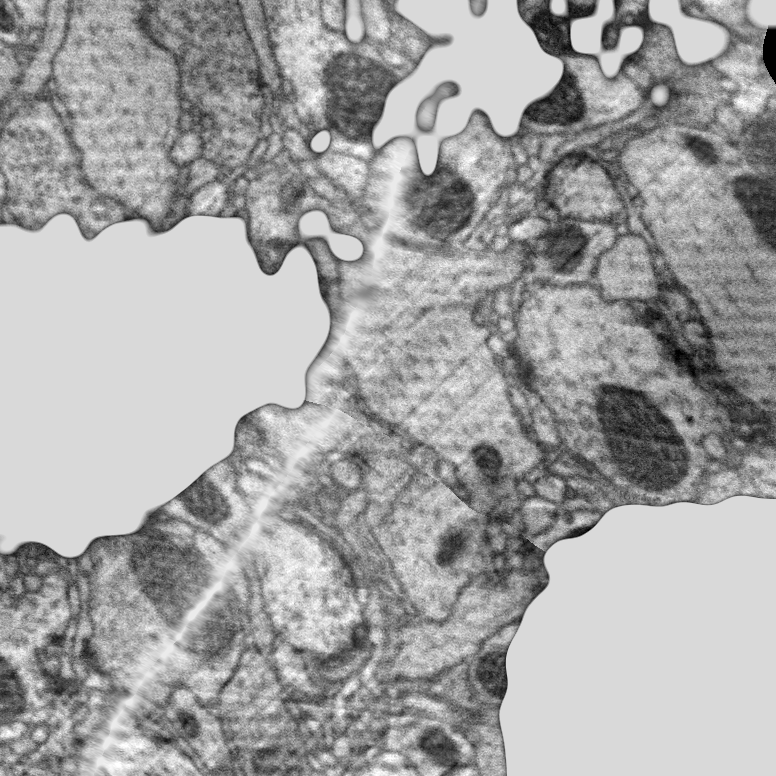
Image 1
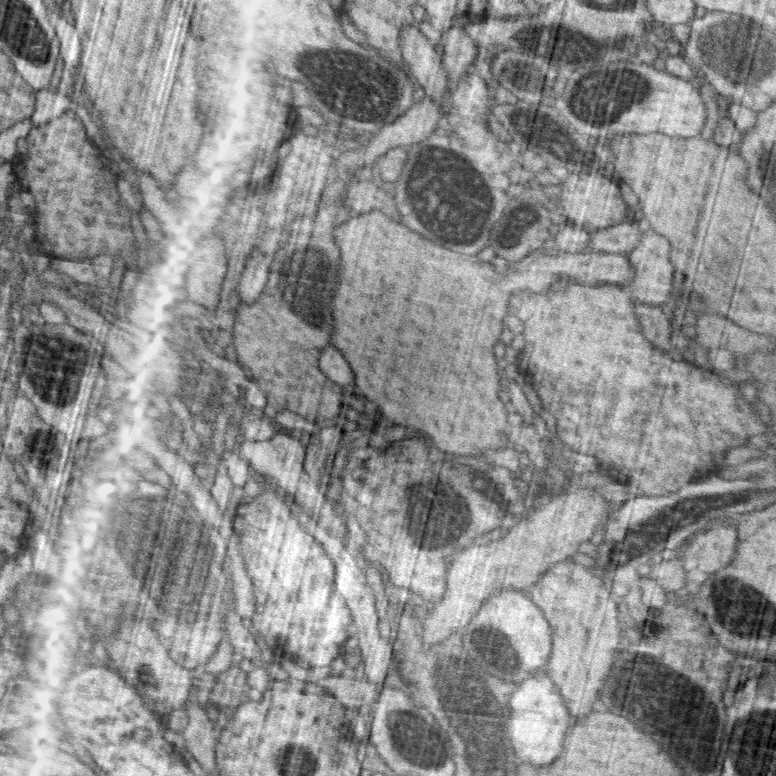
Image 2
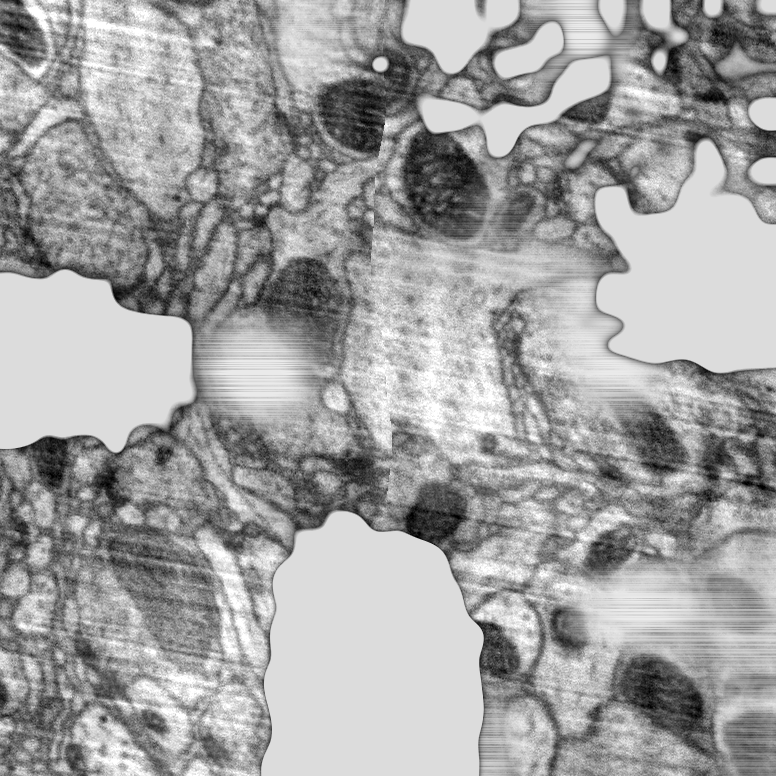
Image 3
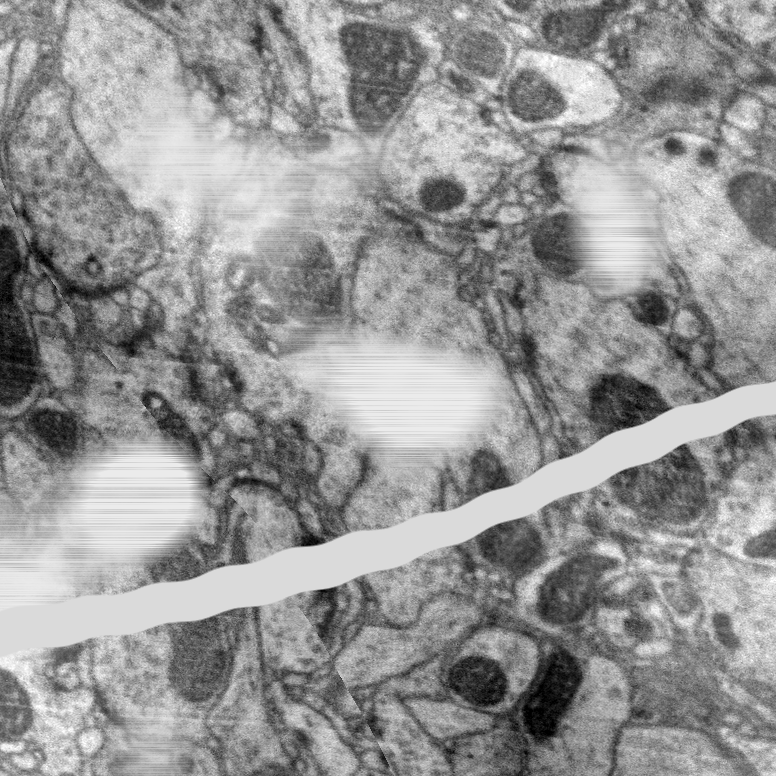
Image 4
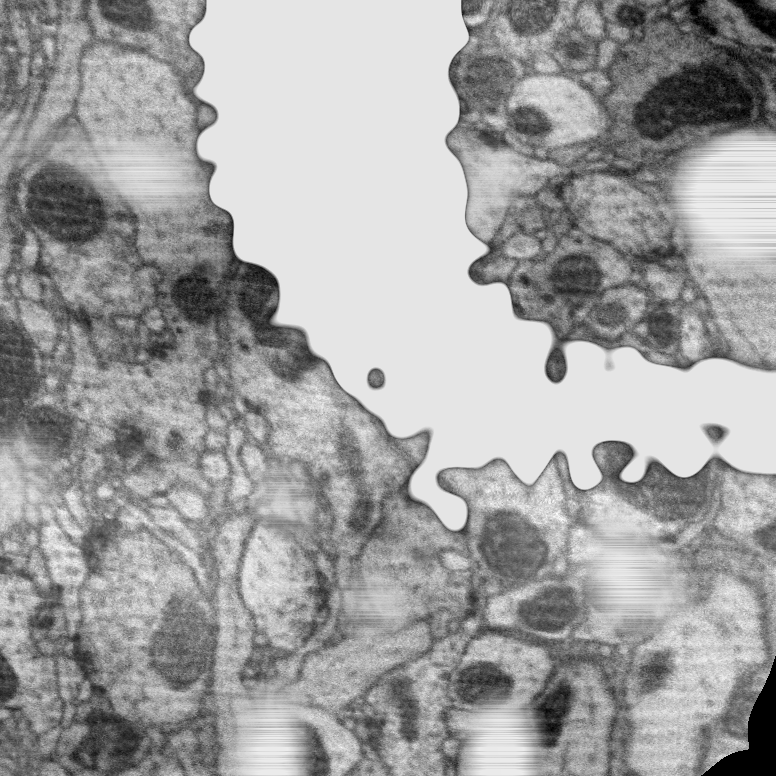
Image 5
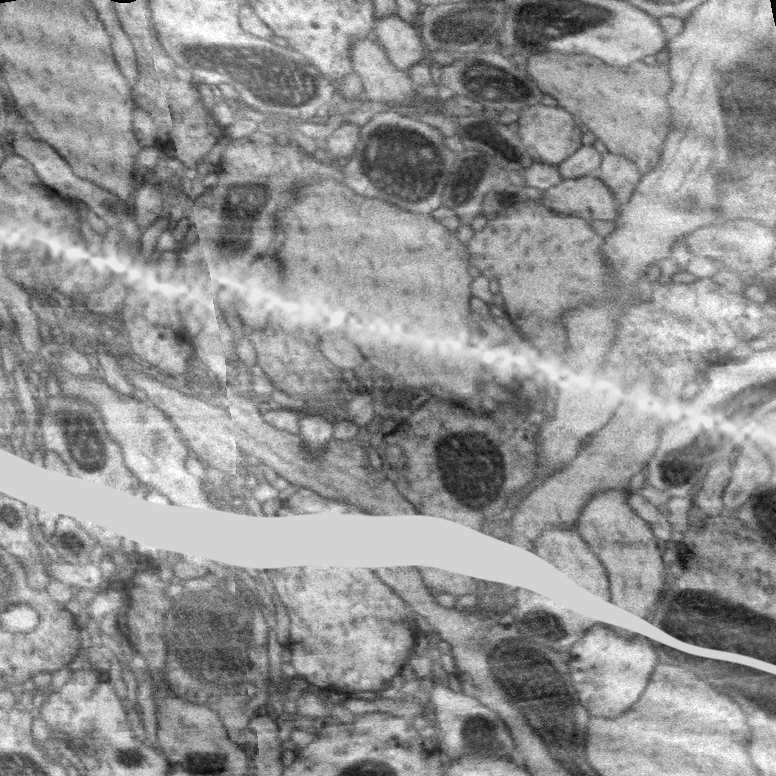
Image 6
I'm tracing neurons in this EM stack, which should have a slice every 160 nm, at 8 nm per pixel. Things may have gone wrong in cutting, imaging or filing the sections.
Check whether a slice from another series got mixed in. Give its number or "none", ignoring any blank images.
none

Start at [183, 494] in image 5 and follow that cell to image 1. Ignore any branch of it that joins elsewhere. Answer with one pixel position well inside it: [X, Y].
[211, 550]

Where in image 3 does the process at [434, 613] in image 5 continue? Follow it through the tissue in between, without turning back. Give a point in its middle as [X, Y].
[417, 510]

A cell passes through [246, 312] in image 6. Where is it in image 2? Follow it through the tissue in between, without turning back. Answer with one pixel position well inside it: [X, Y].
[256, 272]

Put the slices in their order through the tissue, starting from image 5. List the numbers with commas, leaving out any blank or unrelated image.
5, 4, 1, 3, 2, 6

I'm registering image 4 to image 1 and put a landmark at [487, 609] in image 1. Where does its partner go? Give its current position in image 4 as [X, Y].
[462, 608]

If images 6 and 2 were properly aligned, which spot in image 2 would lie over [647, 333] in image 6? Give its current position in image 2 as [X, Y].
[659, 416]

